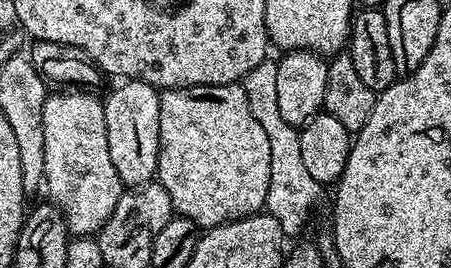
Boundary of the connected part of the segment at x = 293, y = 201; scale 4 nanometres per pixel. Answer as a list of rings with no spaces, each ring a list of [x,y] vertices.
[[[267,58],[255,70],[251,70],[245,75],[241,85],[247,94],[252,113],[258,119],[259,126],[266,131],[270,143],[271,175],[264,209],[283,226],[286,237],[293,238],[293,235],[302,228],[305,222],[304,215],[316,202],[320,192],[323,192],[323,188],[322,185],[315,182],[304,167],[304,161],[300,155],[298,129],[280,117],[276,99],[277,69],[276,61]]]

